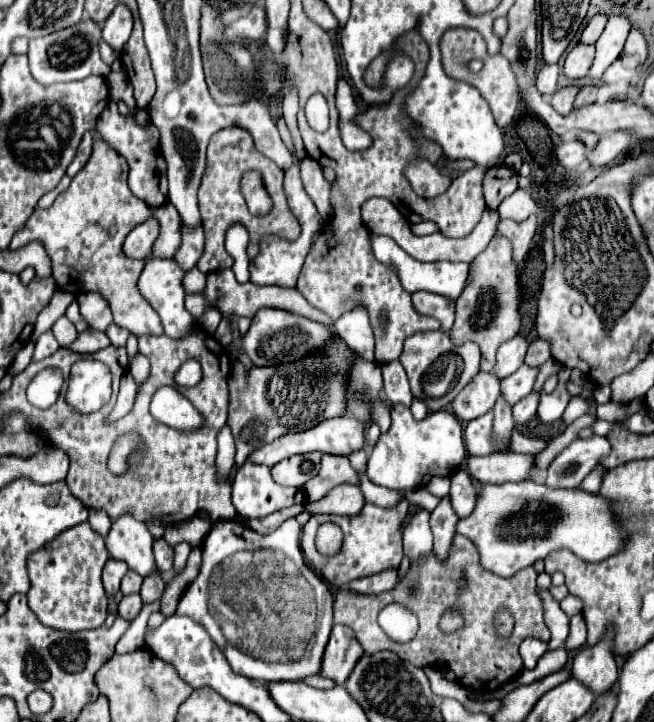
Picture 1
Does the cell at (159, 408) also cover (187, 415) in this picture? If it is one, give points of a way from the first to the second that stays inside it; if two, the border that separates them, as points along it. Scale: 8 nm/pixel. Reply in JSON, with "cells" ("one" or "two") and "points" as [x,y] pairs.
{"cells":"one","points":[[175,414]]}

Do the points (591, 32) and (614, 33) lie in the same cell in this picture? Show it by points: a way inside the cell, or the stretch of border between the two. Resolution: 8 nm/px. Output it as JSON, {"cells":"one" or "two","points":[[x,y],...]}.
{"cells":"two","points":[[595,45],[596,41],[598,41],[598,39],[600,38],[600,35],[602,35],[602,33],[604,32],[606,23],[608,22],[608,18]]}

